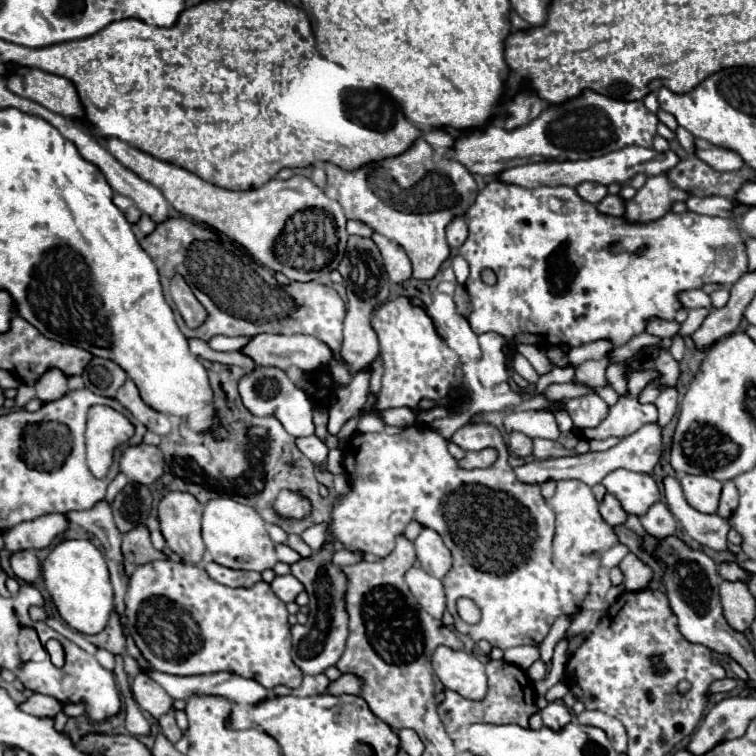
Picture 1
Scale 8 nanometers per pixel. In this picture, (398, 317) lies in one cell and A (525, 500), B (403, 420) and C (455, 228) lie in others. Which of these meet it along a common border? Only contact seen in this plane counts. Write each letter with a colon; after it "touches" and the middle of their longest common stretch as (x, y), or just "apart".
A: touches (423, 424)
B: touches (402, 406)
C: apart

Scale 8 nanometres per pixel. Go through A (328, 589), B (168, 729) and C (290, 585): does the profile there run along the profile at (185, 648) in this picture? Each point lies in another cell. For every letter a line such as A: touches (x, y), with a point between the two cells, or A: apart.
A: touches (291, 656)
B: apart
C: touches (275, 594)

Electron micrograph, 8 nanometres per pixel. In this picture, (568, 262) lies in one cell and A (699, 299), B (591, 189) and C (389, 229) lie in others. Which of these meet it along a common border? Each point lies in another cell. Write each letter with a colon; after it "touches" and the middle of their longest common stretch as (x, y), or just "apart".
A: touches (683, 290)
B: touches (581, 197)
C: touches (472, 203)

